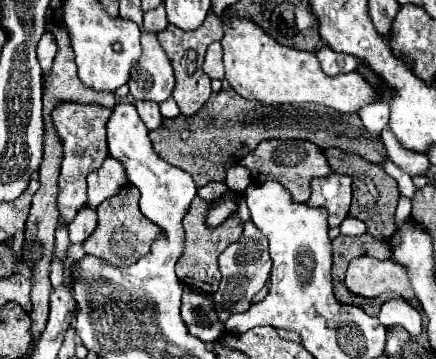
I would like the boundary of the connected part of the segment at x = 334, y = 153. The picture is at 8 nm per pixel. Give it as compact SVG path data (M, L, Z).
M327 149L325 151L325 157L331 165L331 169L335 173L345 171L345 173L357 173L357 175L369 175L369 177L351 177L353 179L353 203L351 203L351 211L349 211L349 217L355 217L355 219L361 219L363 223L367 223L369 227L369 233L381 241L389 241L389 237L395 233L395 221L393 221L393 215L395 215L395 207L397 207L397 201L399 201L399 191L397 191L397 183L395 179L391 179L381 165L375 165L375 163L369 163L369 161L363 161L359 159L359 155L349 155L341 149Z

